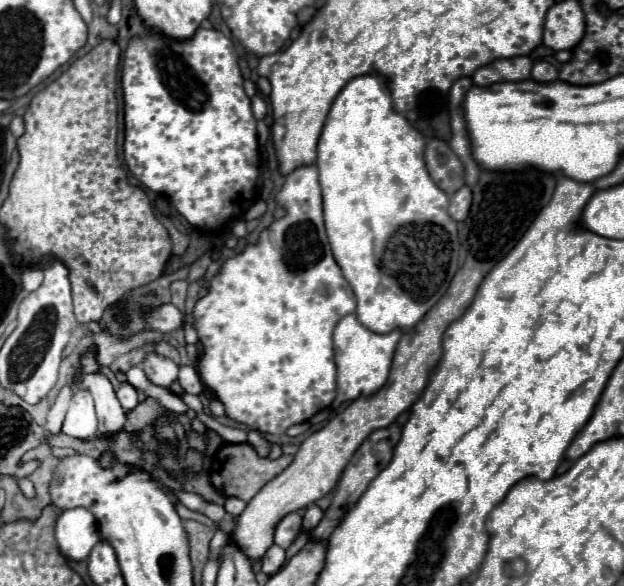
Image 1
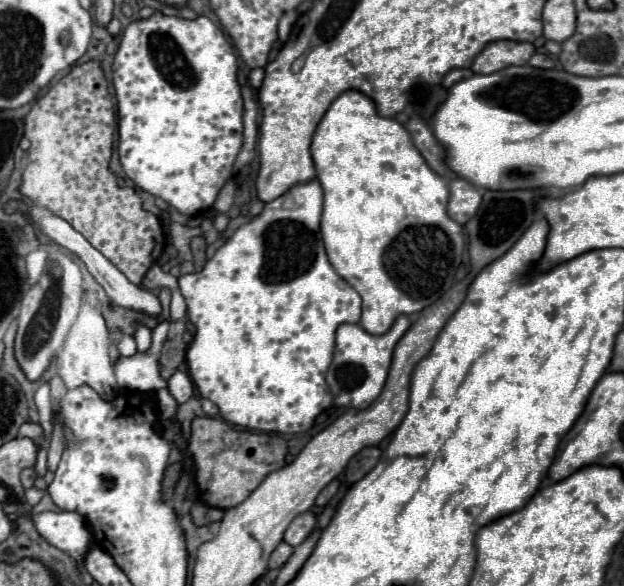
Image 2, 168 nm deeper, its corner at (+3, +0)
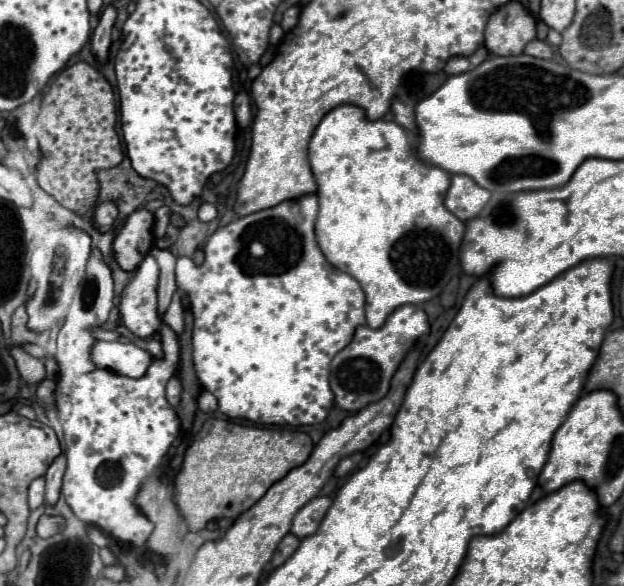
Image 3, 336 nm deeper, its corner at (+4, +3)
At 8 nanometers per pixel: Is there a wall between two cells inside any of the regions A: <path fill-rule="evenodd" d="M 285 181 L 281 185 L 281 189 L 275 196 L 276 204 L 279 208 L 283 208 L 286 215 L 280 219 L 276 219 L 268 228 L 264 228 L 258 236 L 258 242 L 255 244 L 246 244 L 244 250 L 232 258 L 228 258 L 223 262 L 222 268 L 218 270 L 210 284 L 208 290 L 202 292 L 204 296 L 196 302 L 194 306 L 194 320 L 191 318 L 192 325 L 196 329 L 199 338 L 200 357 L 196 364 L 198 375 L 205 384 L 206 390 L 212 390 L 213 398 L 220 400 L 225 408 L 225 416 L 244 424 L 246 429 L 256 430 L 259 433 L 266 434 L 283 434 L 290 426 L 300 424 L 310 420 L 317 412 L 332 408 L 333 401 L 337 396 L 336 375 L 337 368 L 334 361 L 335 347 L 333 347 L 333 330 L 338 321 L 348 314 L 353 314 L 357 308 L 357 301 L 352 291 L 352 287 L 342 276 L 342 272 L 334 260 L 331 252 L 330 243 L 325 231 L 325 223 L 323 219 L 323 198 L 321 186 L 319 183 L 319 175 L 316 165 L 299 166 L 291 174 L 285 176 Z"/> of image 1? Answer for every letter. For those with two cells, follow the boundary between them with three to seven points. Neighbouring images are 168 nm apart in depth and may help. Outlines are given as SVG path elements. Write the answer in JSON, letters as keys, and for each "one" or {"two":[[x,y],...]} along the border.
{"A":"one"}

